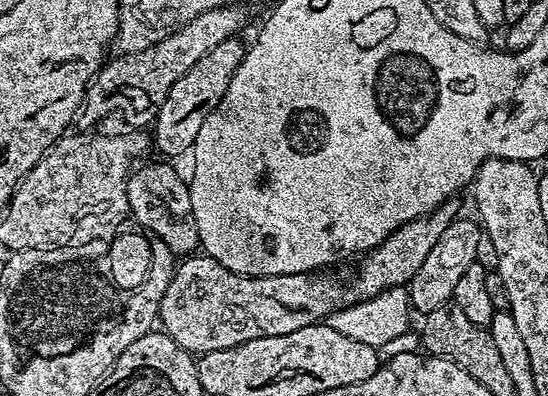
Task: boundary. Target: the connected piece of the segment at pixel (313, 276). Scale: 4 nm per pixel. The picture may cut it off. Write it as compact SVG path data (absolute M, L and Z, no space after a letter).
M453 200L444 202L433 213L411 220L387 236L383 244L360 259L361 267L350 282L332 278L329 272L252 278L231 272L208 256L186 257L182 261L185 263L174 269L161 301L160 329L169 334L179 348L200 356L223 348L235 348L247 340L287 336L287 332L299 332L299 328L318 325L336 310L354 306L392 286L409 283L415 272L419 272L423 260L427 260L431 248L439 244L439 236L443 236L449 225L457 221L459 211L455 203Z

